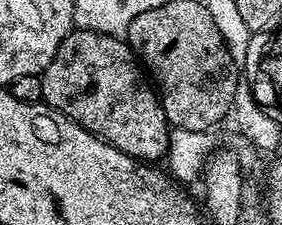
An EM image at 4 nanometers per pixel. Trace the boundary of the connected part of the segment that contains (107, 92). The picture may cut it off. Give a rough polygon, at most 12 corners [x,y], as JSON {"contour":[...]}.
{"contour":[[75,29],[44,102],[139,161],[172,128],[125,38]]}

